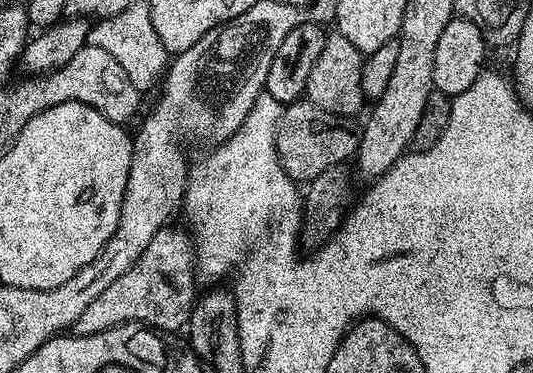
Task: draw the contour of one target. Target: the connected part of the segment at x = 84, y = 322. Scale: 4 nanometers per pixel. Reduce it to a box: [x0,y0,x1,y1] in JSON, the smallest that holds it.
[73,226,197,336]

